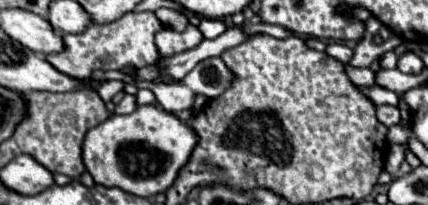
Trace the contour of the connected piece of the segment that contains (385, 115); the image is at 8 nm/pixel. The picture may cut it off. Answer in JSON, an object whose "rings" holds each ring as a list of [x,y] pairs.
{"rings":[[[381,105],[376,108],[376,115],[379,122],[391,127],[400,122],[400,111],[396,106]]]}

